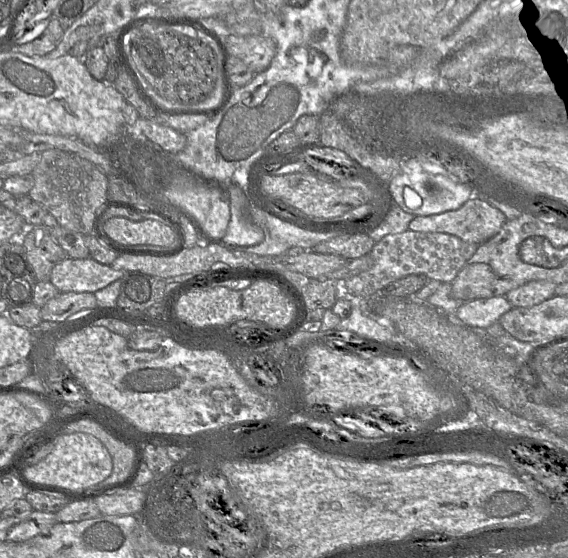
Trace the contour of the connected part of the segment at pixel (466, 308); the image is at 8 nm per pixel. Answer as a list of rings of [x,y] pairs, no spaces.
[[[495,296],[464,303],[457,309],[456,316],[467,327],[487,328],[512,308],[505,296]]]

